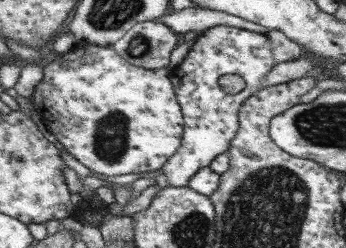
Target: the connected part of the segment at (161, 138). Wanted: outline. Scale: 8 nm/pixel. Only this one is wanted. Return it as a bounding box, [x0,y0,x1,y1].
[33,43,185,177]

